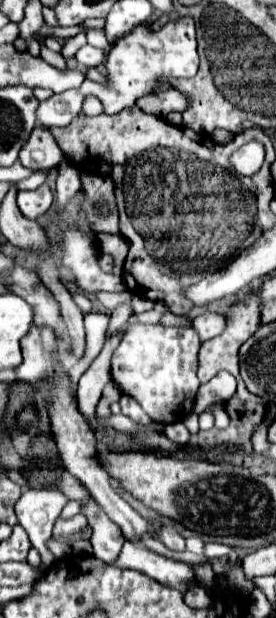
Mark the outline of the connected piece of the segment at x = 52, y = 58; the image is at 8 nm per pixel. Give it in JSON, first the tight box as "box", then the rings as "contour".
{"box":[36,36,67,70],"contour":[[[39,36],[36,38],[38,43],[40,44],[41,50],[40,50],[40,56],[49,64],[55,66],[56,68],[59,68],[60,70],[66,70],[67,66],[65,63],[65,60],[63,56],[60,53],[55,53],[48,49],[45,44],[44,40],[46,37]]]}

